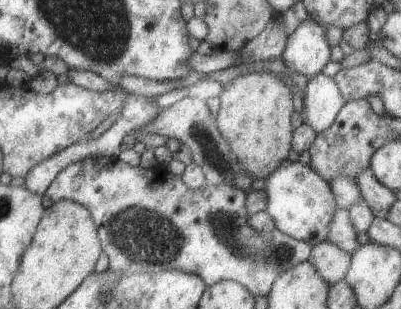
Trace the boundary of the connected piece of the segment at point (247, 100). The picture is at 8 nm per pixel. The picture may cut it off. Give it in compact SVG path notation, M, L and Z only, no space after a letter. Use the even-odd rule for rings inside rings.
M262 66L252 67L246 75L237 76L224 85L223 92L218 96L220 105L214 122L229 144L231 153L235 156L240 168L254 181L255 179L266 179L266 177L286 159L290 149L292 136L289 117L293 113L291 104L292 91L277 77L275 73L266 71Z

